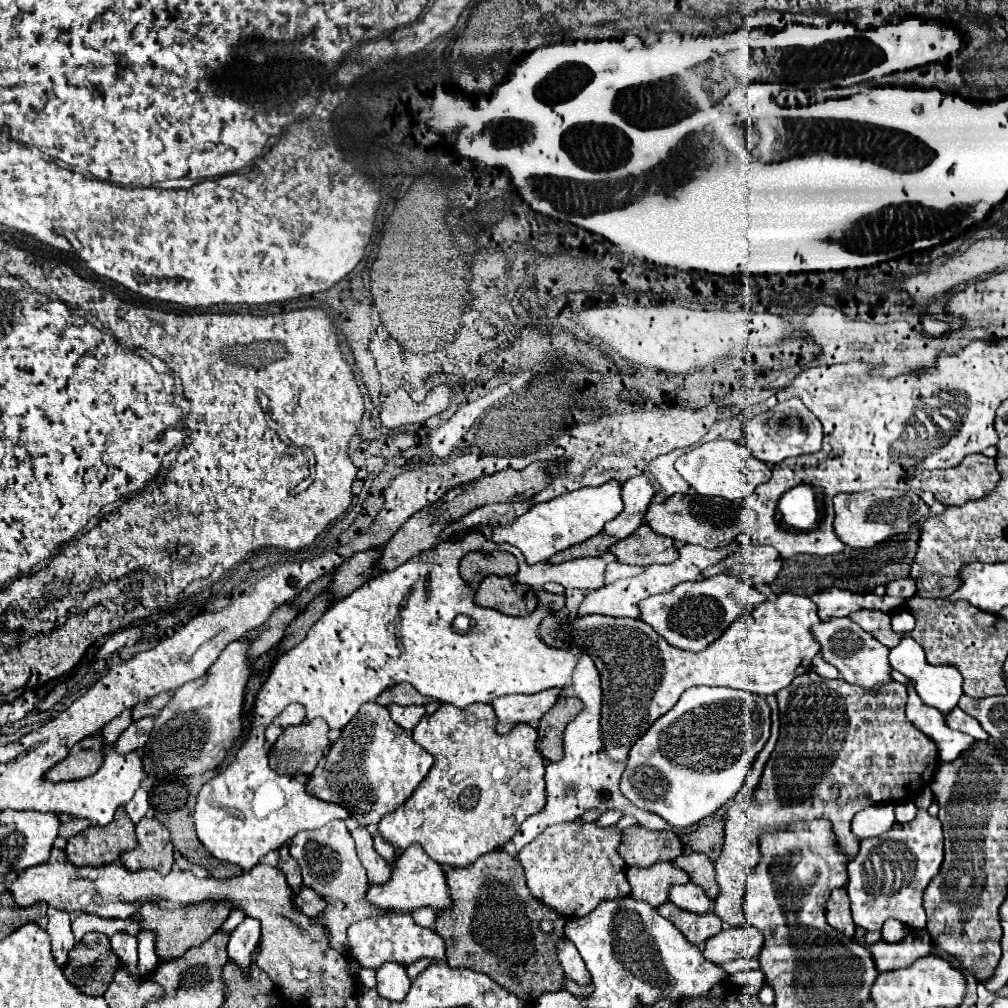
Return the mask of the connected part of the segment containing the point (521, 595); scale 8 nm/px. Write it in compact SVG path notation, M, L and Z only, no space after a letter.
M486 576L478 586L476 604L508 616L524 616L536 608L538 598L530 586L514 582L508 576Z

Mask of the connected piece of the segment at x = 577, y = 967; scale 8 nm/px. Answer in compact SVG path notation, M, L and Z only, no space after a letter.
M562 938L560 944L558 944L558 958L560 958L560 966L564 970L566 976L570 976L576 984L588 984L590 982L590 974L584 966L584 960L580 958L576 946Z

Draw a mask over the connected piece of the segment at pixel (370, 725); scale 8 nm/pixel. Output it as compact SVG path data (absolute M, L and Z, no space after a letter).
M376 702L362 704L358 714L342 728L340 738L330 744L326 756L310 774L306 792L344 806L360 826L378 824L382 816L406 802L432 768L434 758L410 736L412 732L406 732L390 718L386 706Z

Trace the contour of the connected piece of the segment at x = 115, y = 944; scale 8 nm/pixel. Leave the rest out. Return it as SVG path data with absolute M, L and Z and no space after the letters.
M114 934L110 938L110 946L112 946L112 952L118 956L118 960L122 962L122 966L128 970L130 976L138 978L138 942L134 936L130 934Z

